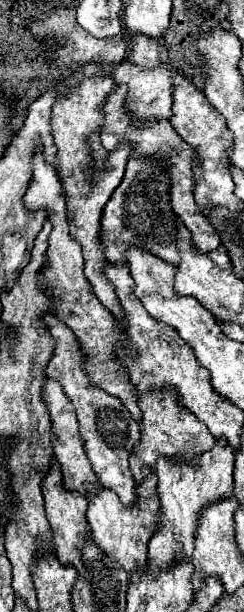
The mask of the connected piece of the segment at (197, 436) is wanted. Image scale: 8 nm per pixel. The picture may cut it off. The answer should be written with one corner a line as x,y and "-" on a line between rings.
163,387
163,391
149,391
137,393
137,405
141,409
141,439
135,443
131,451
129,465
133,469
135,481
143,479
141,467
149,465
155,467
159,457
175,457
175,459
195,459
199,453
209,451
215,443
215,437
207,431
205,423
199,423
191,411
187,411
179,403
179,393

